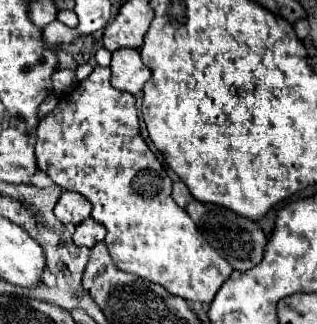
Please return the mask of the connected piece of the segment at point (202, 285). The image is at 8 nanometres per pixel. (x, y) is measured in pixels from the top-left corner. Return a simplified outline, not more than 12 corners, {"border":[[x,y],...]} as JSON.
{"border":[[107,66],[41,118],[37,168],[117,268],[211,304],[233,266],[173,202]]}

